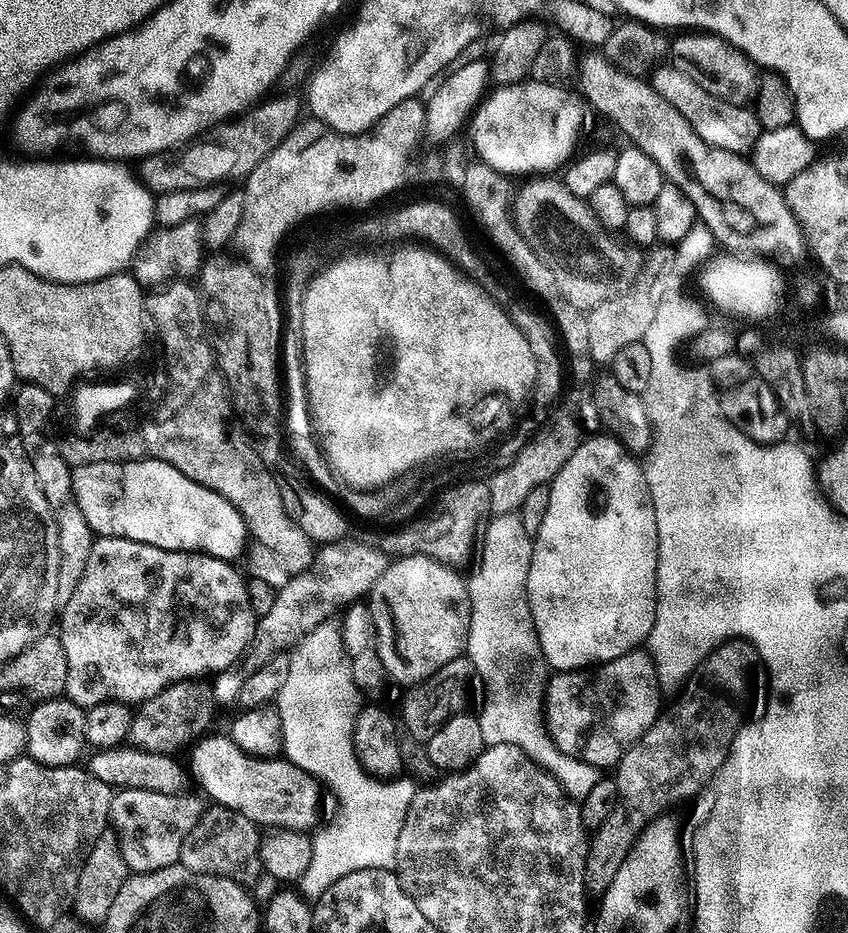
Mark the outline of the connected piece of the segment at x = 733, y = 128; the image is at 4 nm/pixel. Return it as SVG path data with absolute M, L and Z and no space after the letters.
M678 66L658 68L650 76L652 89L658 94L662 94L662 98L666 98L666 102L670 102L670 106L674 106L674 110L678 110L678 114L682 114L682 118L686 118L686 122L690 122L690 126L694 126L698 138L702 138L710 146L718 146L722 150L741 154L751 153L756 140L762 133L760 119L751 107L731 104L714 98L714 94L702 90L702 86L698 86L694 82L694 78L690 78Z

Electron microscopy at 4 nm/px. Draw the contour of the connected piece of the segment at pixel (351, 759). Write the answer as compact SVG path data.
M327 620L315 627L310 634L304 635L289 651L290 667L286 674L285 685L279 688L274 707L282 720L282 749L285 759L310 773L332 790L340 800L340 810L328 825L317 827L312 836L312 857L310 866L306 866L306 874L298 881L298 891L305 900L319 900L338 878L346 878L346 874L354 874L354 870L367 868L396 867L398 854L398 834L402 834L402 822L406 822L406 810L410 810L410 802L414 798L417 785L408 778L390 778L382 781L372 777L361 766L360 759L353 748L353 728L357 714L364 707L364 695L357 688L351 673L350 660L345 653L341 640L339 625Z

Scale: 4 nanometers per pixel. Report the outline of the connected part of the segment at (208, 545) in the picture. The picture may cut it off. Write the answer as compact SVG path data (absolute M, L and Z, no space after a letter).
M103 460L72 468L72 493L82 518L97 537L130 538L162 550L203 552L236 562L245 549L246 525L240 511L217 492L186 478L161 460Z

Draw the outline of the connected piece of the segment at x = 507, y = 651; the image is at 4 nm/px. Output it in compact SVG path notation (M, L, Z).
M501 512L487 521L482 532L482 543L478 548L480 565L477 566L476 573L472 577L469 575L466 580L468 601L472 607L466 654L476 667L479 683L484 683L484 705L481 706L480 712L478 711L478 719L482 726L485 745L518 746L522 754L529 756L539 768L549 772L560 783L562 790L571 800L579 802L584 800L586 794L590 794L592 787L601 780L602 770L558 750L544 722L544 689L548 687L550 669L542 654L542 646L538 642L532 611L528 605L528 575L533 543L534 537L526 534L526 529L522 527L516 512Z

